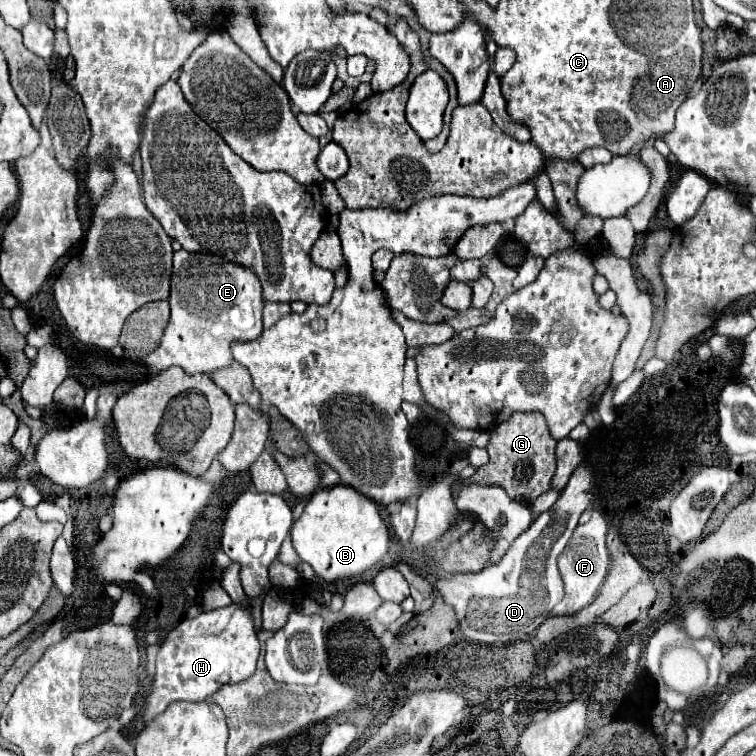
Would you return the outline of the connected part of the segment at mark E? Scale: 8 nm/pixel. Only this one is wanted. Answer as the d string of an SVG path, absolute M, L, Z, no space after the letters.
M185 249L177 251L173 257L169 297L171 319L159 347L145 357L145 363L149 363L153 373L177 365L191 375L211 373L219 367L231 365L231 341L251 341L263 331L261 293L261 281L253 269L207 253L191 253Z

